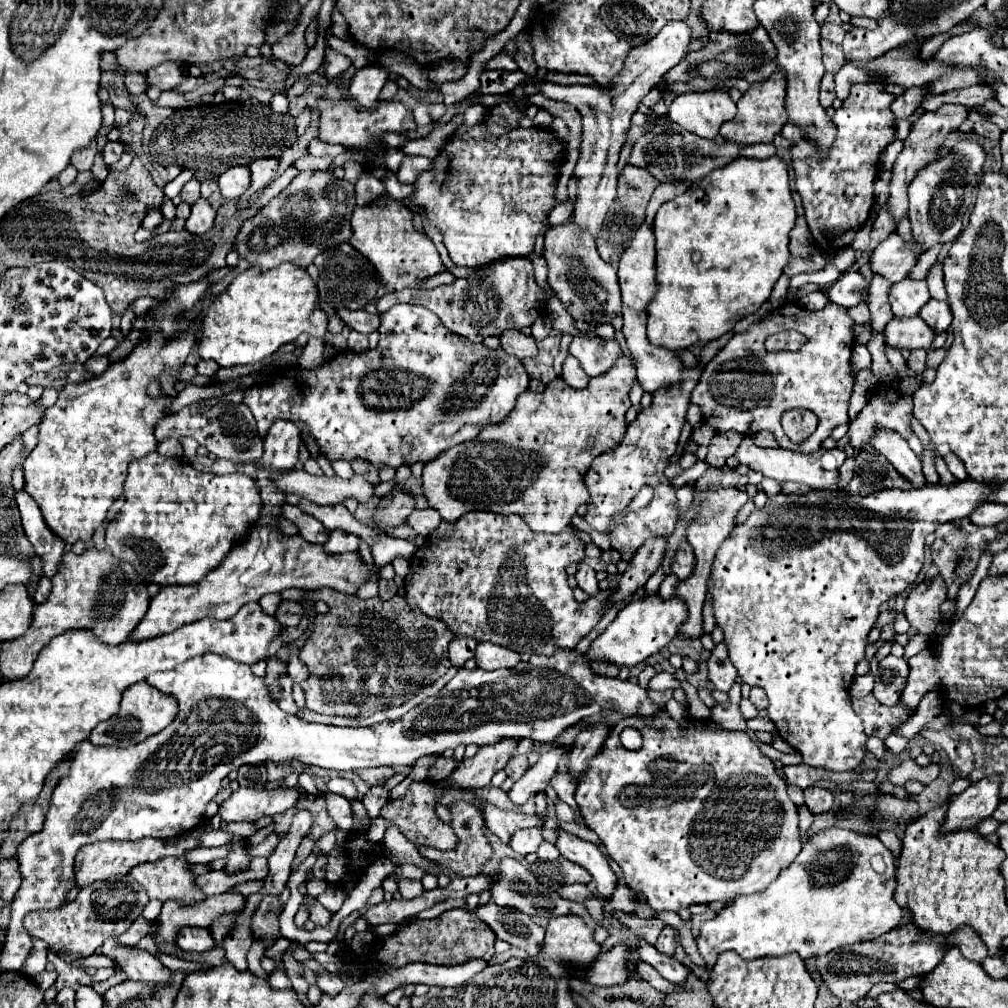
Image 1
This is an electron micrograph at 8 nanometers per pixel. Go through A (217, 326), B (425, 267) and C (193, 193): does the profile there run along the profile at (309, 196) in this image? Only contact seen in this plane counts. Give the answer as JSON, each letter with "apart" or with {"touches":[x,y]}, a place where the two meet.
{"A":{"touches":[277,266]},"B":{"touches":[350,223]},"C":"apart"}

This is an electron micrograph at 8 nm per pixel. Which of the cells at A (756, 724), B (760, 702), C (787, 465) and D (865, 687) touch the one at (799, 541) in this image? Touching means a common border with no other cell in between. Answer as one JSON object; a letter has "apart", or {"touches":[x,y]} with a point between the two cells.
{"A":{"touches":[772,722]},"B":{"touches":[764,692]},"C":{"touches":[824,489]},"D":{"touches":[849,687]}}

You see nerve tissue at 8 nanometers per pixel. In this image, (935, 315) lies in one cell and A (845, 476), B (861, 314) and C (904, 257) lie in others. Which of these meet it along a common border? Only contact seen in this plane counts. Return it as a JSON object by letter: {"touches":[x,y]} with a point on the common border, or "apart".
{"A":"apart","B":"apart","C":"apart"}

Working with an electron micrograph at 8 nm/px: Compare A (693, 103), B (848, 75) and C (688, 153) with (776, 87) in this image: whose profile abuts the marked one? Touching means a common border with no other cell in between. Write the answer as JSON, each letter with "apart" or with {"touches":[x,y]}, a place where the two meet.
{"A":{"touches":[727,121]},"B":"apart","C":{"touches":[731,141]}}

